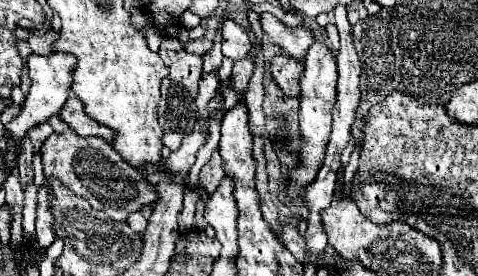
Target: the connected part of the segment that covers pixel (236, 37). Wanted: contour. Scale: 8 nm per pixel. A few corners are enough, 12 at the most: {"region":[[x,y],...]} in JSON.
{"region":[[223,21],[223,55],[237,61],[251,51],[247,29]]}

